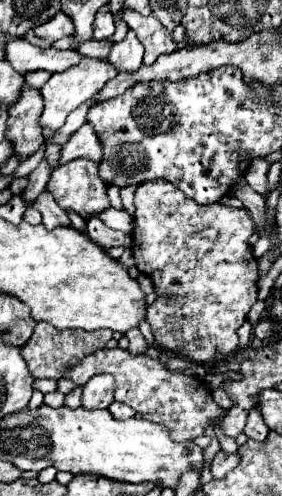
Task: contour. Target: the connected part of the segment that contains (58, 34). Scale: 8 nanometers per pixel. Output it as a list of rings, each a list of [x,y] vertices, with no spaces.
[[[59,12],[53,20],[49,20],[49,24],[35,28],[35,36],[45,38],[51,44],[57,42],[59,38],[65,38],[65,36],[71,36],[71,34],[73,34],[73,22],[63,12]]]

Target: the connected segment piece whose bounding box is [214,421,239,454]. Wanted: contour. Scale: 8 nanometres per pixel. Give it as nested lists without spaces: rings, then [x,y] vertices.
[[[217,421],[215,423],[214,431],[219,440],[221,450],[223,450],[229,454],[236,452],[238,450],[239,446],[237,445],[235,440],[233,438],[227,437],[223,434],[220,421]]]

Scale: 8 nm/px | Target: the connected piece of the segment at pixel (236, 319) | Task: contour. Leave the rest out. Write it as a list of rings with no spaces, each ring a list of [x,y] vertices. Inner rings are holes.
[[[147,180],[135,190],[133,216],[133,258],[139,272],[149,276],[157,300],[147,308],[155,344],[167,352],[191,358],[195,362],[215,360],[219,354],[229,356],[237,348],[237,328],[247,320],[249,308],[257,302],[257,258],[253,256],[249,238],[257,232],[251,214],[245,208],[223,204],[199,206],[173,188],[167,180]]]

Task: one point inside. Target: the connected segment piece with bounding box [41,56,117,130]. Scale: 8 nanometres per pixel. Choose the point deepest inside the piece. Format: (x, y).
(65, 91)

